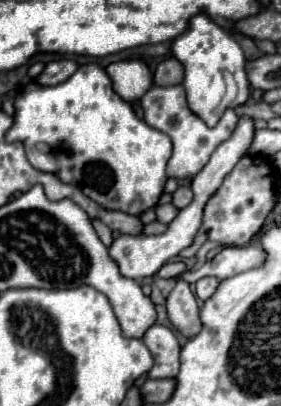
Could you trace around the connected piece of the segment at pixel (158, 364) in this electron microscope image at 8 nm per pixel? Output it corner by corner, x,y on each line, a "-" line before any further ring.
154,324
148,334
142,336
142,342
146,344
148,338
148,350
154,356
154,366
148,372
148,378
176,378
180,370
180,344
174,332
166,326

